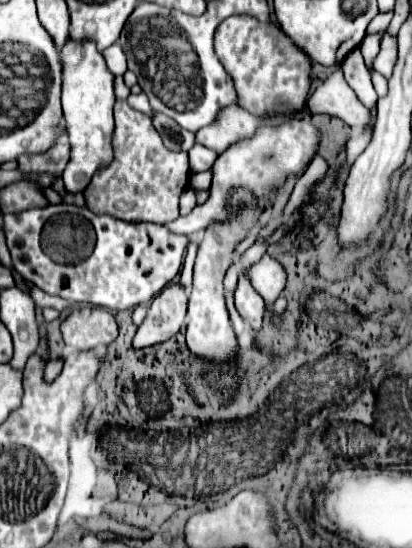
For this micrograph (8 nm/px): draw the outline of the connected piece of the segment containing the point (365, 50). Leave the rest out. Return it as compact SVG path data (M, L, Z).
M383 31L375 32L375 34L367 34L363 40L361 40L361 46L359 46L359 50L361 50L361 54L363 54L363 58L365 58L365 64L369 66L369 70L371 70L371 60L377 56L380 51L380 42L383 35Z

